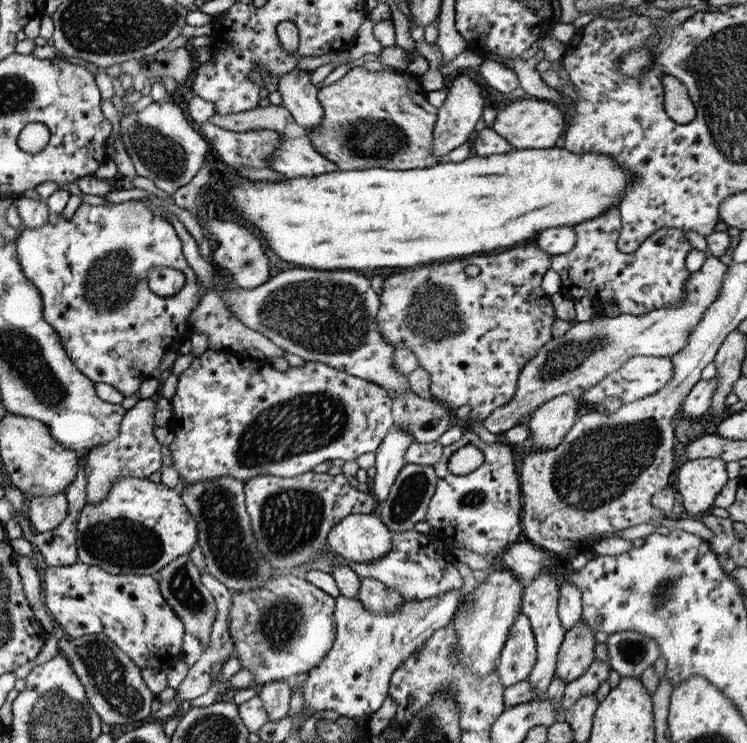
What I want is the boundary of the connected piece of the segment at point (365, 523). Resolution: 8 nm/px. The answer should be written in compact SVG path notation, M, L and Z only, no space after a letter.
M349 514L330 529L327 545L347 560L367 563L390 550L392 533L376 514Z

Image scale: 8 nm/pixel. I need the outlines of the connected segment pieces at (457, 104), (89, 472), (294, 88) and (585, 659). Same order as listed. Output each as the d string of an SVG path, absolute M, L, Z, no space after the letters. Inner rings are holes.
M466 75L456 77L448 89L447 97L442 107L437 110L437 121L434 127L434 148L437 157L446 156L454 148L458 148L475 134L474 126L482 117L485 106L489 102L482 94L480 86Z
M152 397L140 398L135 406L125 411L120 432L114 441L90 448L83 453L82 464L87 478L86 505L99 503L109 493L111 484L118 477L146 478L160 469L161 445L154 436L156 405L157 401Z
M294 68L292 72L279 78L278 91L282 96L282 106L293 116L296 124L302 126L305 130L319 126L323 121L324 110L318 102L318 88L310 81L310 75L307 71Z
M582 618L565 632L560 645L555 676L563 678L567 684L588 677L591 664L595 661L595 630Z

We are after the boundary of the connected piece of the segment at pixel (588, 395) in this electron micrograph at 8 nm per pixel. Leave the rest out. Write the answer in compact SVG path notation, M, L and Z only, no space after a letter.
M635 356L622 364L619 371L608 374L604 380L590 388L582 388L577 394L581 402L600 403L607 398L615 397L624 403L634 402L641 398L646 398L651 394L656 394L666 387L668 382L674 379L674 364L671 358L662 356Z

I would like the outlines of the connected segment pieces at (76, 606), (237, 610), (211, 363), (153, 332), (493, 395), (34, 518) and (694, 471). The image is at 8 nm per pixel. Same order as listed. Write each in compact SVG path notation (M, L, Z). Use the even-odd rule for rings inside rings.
M77 561L66 566L47 567L44 572L44 602L47 610L58 621L68 639L87 634L106 635L116 643L142 669L165 670L166 672L183 660L185 628L172 607L164 600L157 576L110 574L99 566L90 566Z
M290 575L276 577L268 581L260 589L247 592L232 593L232 606L229 633L234 646L238 652L237 657L242 661L242 667L248 668L254 674L254 685L250 688L260 689L267 682L273 680L292 681L296 675L310 671L321 664L322 659L333 647L336 638L335 608L336 599L331 594L320 590L310 582L307 582L303 575Z
M210 349L196 357L191 366L179 374L176 393L171 398L171 403L173 415L169 420L168 427L174 432L174 443L168 448L170 448L171 458L174 461L173 466L179 472L180 483L178 483L176 490L183 488L184 485L191 485L196 480L203 481L204 479L213 479L222 475L230 475L242 482L253 476L265 474L292 478L310 472L314 466L328 460L357 460L362 454L375 452L384 441L384 438L388 436L388 429L394 424L392 414L393 398L382 386L374 382L357 378L318 361L306 361L304 366L290 367L286 372L280 372L280 370L274 370L274 367L269 365L269 361L246 360L242 356L236 356L233 352L216 352Z
M132 199L119 203L104 203L98 206L82 203L75 211L71 220L67 220L62 213L51 214L49 219L40 228L26 228L23 233L19 234L17 238L17 255L26 278L36 286L42 295L44 321L52 326L54 331L58 332L60 343L62 343L62 347L66 347L68 358L74 362L76 369L94 383L104 382L115 387L126 398L134 394L139 394L140 385L146 382L146 379L152 377L154 370L160 367L160 362L162 362L166 352L172 349L179 351L180 346L186 342L186 338L192 335L190 324L188 324L188 317L190 317L190 313L194 311L194 308L200 305L201 298L203 297L200 295L200 287L196 283L197 276L182 253L182 241L180 241L176 230L172 227L172 223L153 214L152 210L149 210L140 199ZM155 266L170 267L183 272L185 276L183 288L169 297L161 297L154 294L148 288L149 282L146 272L149 272Z
M535 243L526 244L526 246L518 245L518 248L512 248L508 252L502 254L492 254L492 256L476 256L476 258L458 258L458 262L448 262L448 264L430 264L418 270L410 270L404 274L394 274L384 278L385 283L380 295L380 308L378 308L378 317L376 317L376 328L380 330L382 338L392 344L395 349L410 348L416 357L418 357L418 368L424 368L430 374L430 392L432 393L432 400L440 401L444 406L447 406L450 411L454 412L460 406L472 406L469 416L466 418L468 428L472 426L475 418L484 420L489 414L492 414L499 406L504 406L518 390L518 378L520 372L524 370L524 366L532 357L540 352L542 346L546 346L548 342L553 340L551 334L552 325L555 320L555 311L552 305L551 295L549 295L541 285L543 276L550 270L551 255L543 250L540 250ZM466 266L480 267L480 273L474 277L468 277L464 273Z
M66 493L36 495L28 500L29 522L35 532L45 533L58 528L68 516Z
M698 458L684 463L678 470L678 484L676 492L682 496L682 504L690 518L700 518L709 514L714 507L714 499L726 484L728 484L726 463L721 458Z

